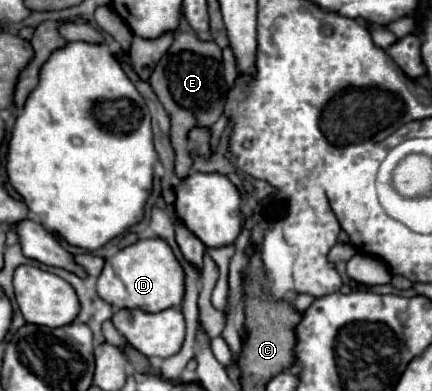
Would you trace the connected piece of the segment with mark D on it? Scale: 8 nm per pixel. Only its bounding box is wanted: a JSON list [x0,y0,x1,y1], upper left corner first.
[97,239,185,313]

